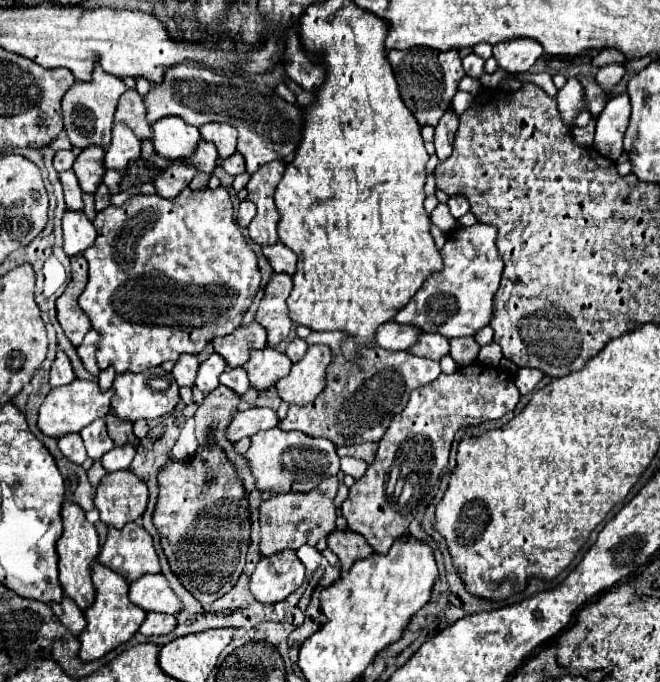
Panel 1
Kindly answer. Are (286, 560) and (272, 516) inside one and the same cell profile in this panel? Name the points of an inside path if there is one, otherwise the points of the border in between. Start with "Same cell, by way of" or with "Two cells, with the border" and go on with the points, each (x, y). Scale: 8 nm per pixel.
Two cells, with the border (263, 556), (271, 556), (276, 552), (281, 552), (282, 550), (287, 549), (296, 550)

